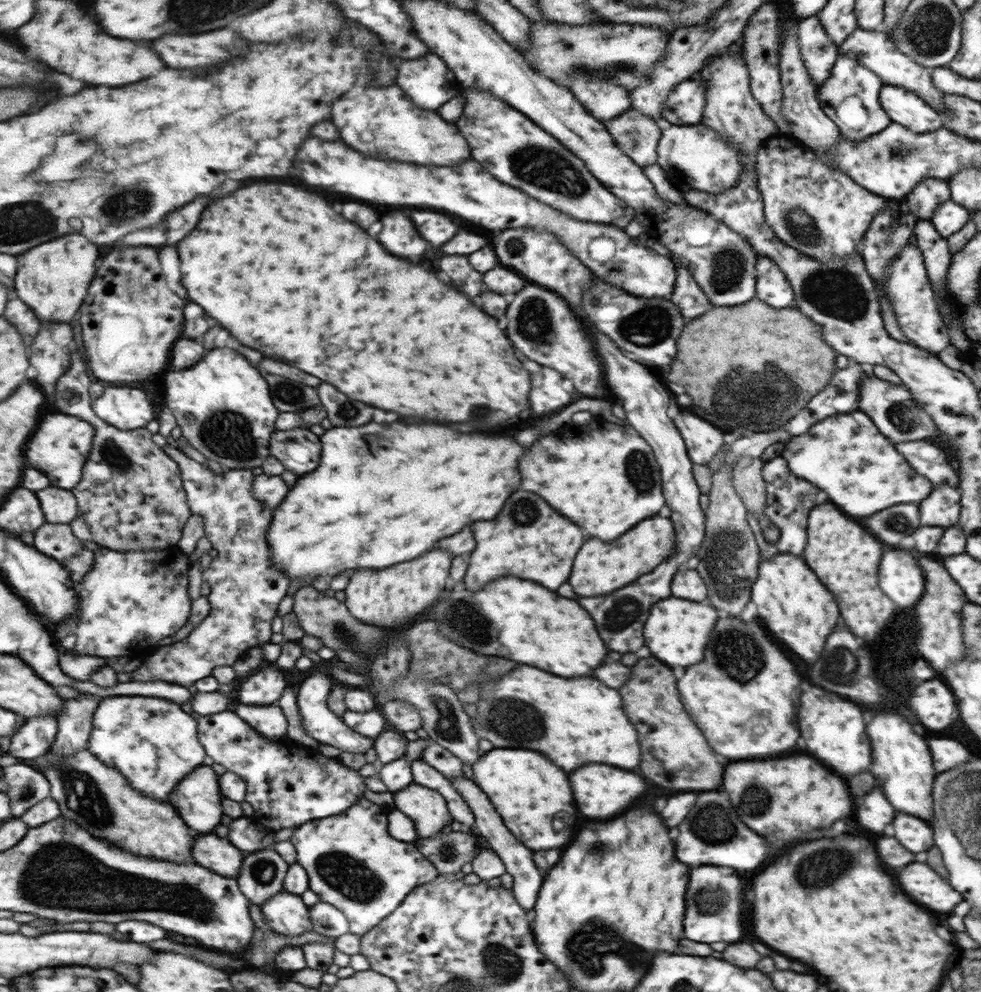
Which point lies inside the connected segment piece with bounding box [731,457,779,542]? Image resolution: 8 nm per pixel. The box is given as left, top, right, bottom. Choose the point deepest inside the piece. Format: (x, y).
(746, 475)

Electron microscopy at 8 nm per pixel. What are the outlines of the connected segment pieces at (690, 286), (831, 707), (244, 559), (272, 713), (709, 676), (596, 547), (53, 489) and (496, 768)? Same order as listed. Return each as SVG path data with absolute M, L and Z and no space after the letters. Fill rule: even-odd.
M672 260L678 270L678 276L672 296L669 300L674 303L685 318L695 318L707 310L707 298L703 296L703 291L687 271L687 267Z
M821 688L803 692L803 702L799 702L799 730L803 730L803 740L811 756L819 758L823 766L831 766L835 774L855 776L869 770L873 747L867 738L863 714L853 702L845 702Z
M167 444L164 450L178 462L191 512L205 518L206 536L218 551L211 566L203 570L203 579L212 588L208 596L211 614L185 640L159 647L161 650L151 656L151 662L135 670L131 678L133 682L163 680L191 686L195 680L211 676L217 668L195 666L197 660L203 660L203 664L233 667L251 649L271 640L271 626L281 600L288 594L289 578L271 562L267 528L273 520L273 510L255 498L253 470L230 469L219 475L185 456L176 445Z
M239 704L235 710L241 719L245 719L263 738L274 739L275 742L287 740L287 718L277 704L271 706L247 706Z
M731 616L721 618L719 630L715 630L715 638L711 638L711 646L707 646L707 658L699 666L685 668L685 676L677 682L677 690L689 719L702 731L706 741L715 746L715 752L729 760L779 756L793 750L797 744L799 732L795 724L795 704L801 694L799 678L793 664L775 644L771 644L757 622L743 624Z
M665 514L665 518L655 516L647 518L647 522L639 522L635 530L627 530L623 538L615 538L613 542L591 538L583 544L583 550L579 550L579 558L575 558L575 574L571 574L569 586L579 596L601 596L619 590L661 564L673 552L673 536L673 524Z
M52 484L47 490L41 490L37 494L49 523L71 524L77 518L79 505L73 491Z
M489 750L473 764L473 780L475 784L495 802L495 810L503 822L507 822L507 830L519 838L531 850L551 850L567 844L577 830L575 824L563 824L559 830L553 826L553 816L557 812L573 814L573 794L567 782L567 774L551 764L545 756L533 750Z

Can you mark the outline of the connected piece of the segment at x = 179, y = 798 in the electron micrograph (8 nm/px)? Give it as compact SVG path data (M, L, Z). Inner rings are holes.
M209 761L181 782L171 804L179 810L179 814L183 814L191 828L211 834L223 820L223 798L220 774Z

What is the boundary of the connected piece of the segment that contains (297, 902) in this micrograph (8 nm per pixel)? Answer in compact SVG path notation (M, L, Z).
M284 890L267 900L261 912L272 931L279 935L301 937L314 930L310 906L305 904L301 895L290 891Z

